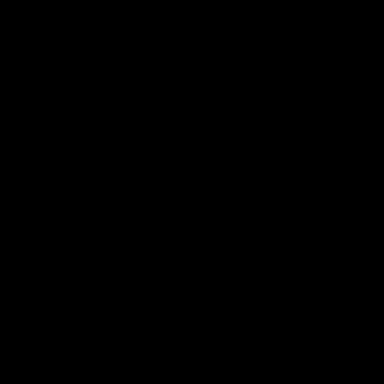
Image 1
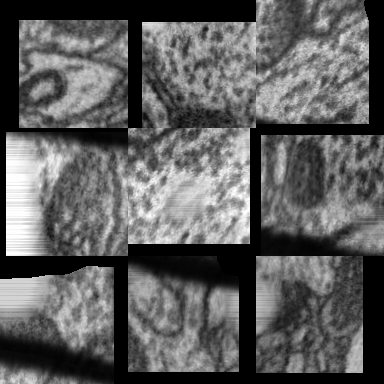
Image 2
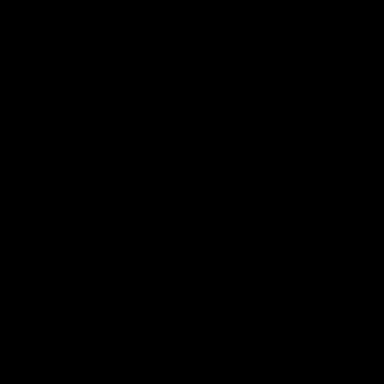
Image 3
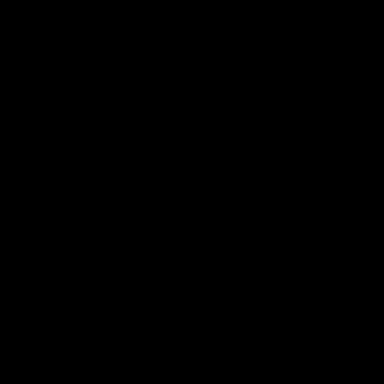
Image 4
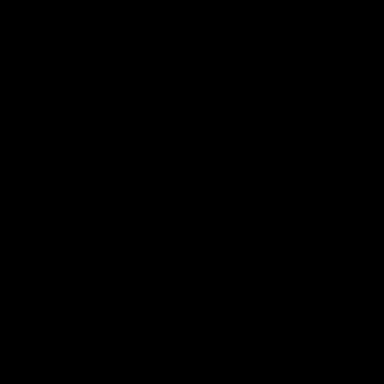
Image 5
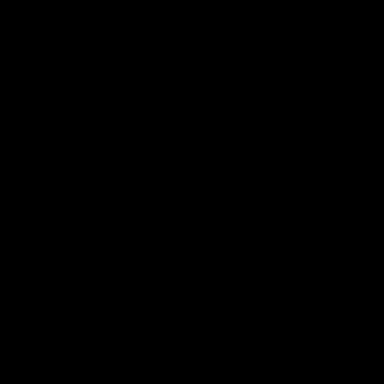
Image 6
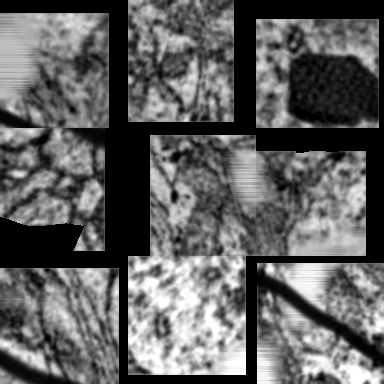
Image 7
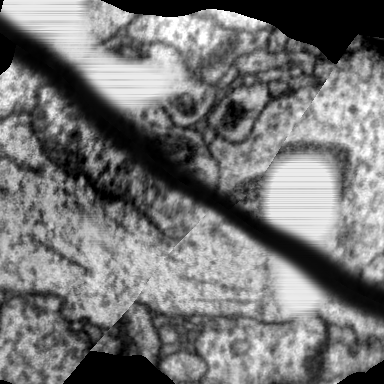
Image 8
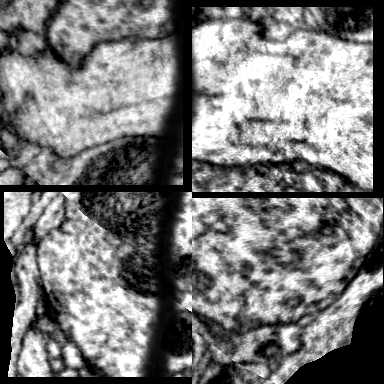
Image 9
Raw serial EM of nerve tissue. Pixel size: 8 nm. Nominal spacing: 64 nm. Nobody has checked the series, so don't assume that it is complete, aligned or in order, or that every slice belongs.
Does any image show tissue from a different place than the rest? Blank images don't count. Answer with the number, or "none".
7

